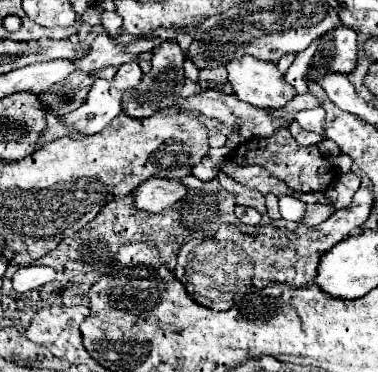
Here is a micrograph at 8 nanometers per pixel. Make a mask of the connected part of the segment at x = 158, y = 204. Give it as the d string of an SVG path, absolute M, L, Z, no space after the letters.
M148 179L136 187L132 193L134 203L138 209L160 213L166 207L172 207L178 199L182 199L188 193L188 187L180 181L170 179Z

